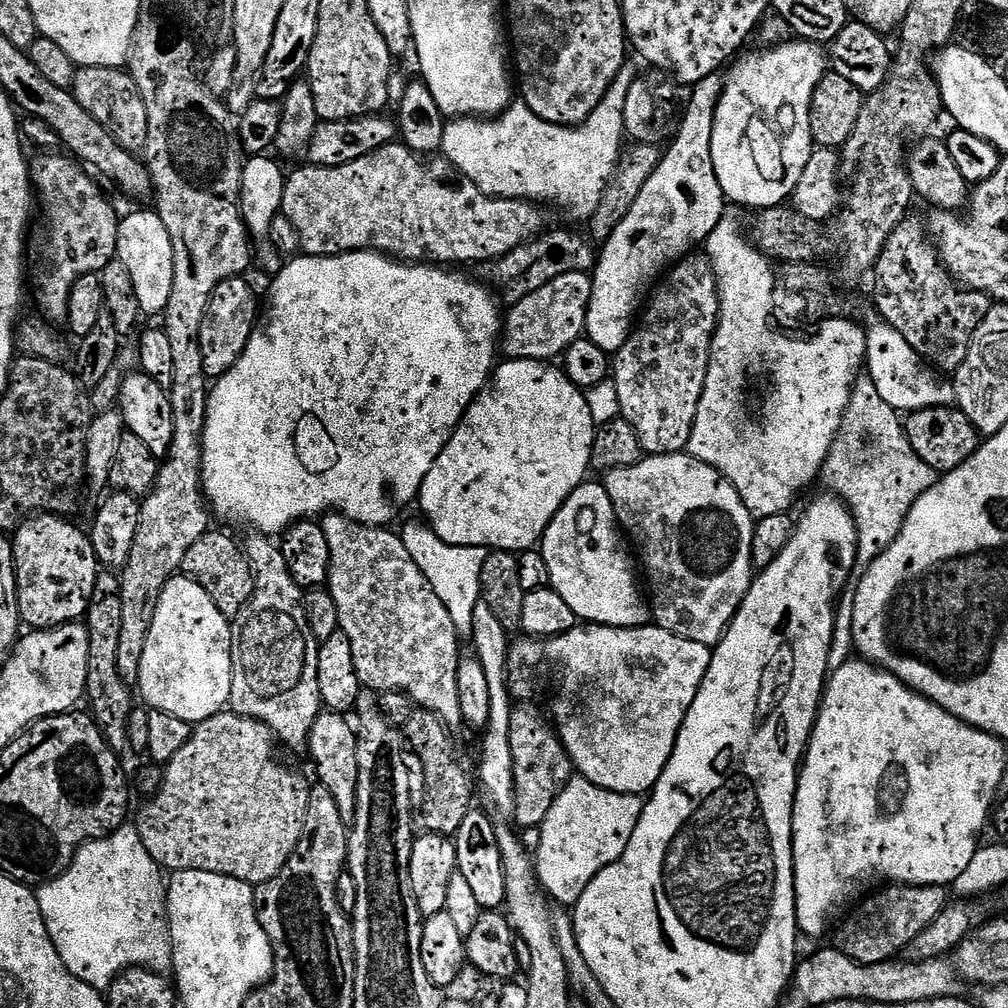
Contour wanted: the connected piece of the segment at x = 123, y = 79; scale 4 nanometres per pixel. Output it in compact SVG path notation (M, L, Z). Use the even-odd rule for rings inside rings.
M102 66L81 67L72 77L73 98L102 125L127 152L139 153L146 138L146 111L127 71Z

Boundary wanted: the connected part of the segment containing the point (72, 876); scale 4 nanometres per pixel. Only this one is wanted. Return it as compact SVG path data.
M121 826L113 828L111 832L100 837L99 840L90 840L80 845L77 853L72 858L71 864L63 869L55 878L49 879L36 892L36 901L42 910L42 918L46 922L46 930L70 974L82 982L86 982L91 988L101 990L107 989L108 985L118 976L125 968L151 968L153 972L163 973L172 967L172 937L168 935L168 917L166 915L166 884L162 879L162 869L154 858L146 850L138 830L134 826Z

